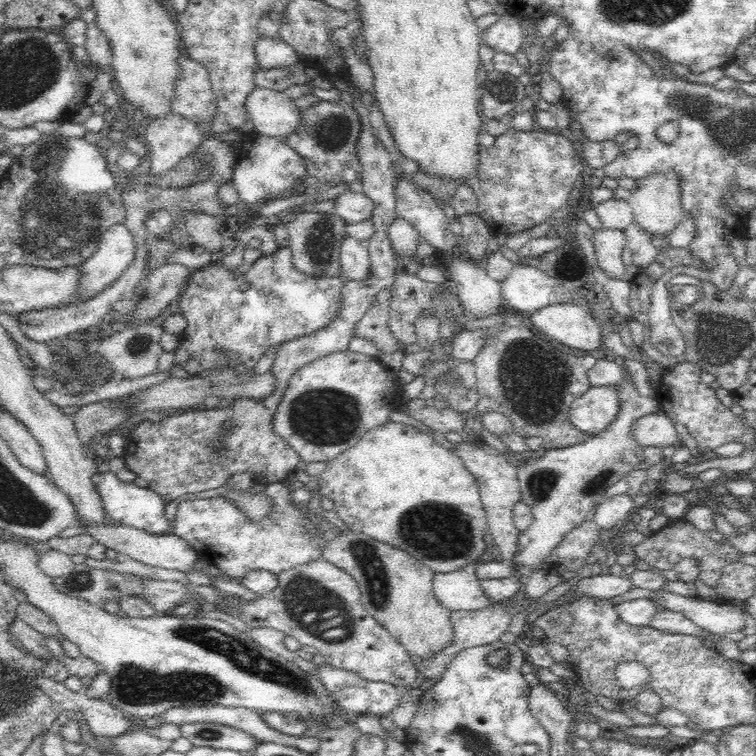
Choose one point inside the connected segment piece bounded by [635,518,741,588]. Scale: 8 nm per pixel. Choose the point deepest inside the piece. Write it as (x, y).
(663, 549)

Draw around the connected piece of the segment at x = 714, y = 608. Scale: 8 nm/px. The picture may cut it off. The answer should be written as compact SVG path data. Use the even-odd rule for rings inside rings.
M655 591L655 596L650 600L657 604L659 609L666 609L683 614L686 618L690 619L694 624L698 625L702 630L717 636L723 634L730 634L730 632L742 631L744 626L744 610L736 607L733 603L718 603L709 601L700 597L688 597L670 593L670 591Z

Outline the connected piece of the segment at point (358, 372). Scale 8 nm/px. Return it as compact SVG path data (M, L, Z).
M349 350L327 354L292 375L274 414L272 429L305 463L327 464L356 446L366 432L388 424L390 411L406 406L400 389L396 372L384 367L376 356Z

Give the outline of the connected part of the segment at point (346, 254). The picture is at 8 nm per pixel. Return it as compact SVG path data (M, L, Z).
M346 235L341 242L339 256L341 262L341 279L365 281L369 275L370 257L369 250L365 242L354 240L350 235Z

